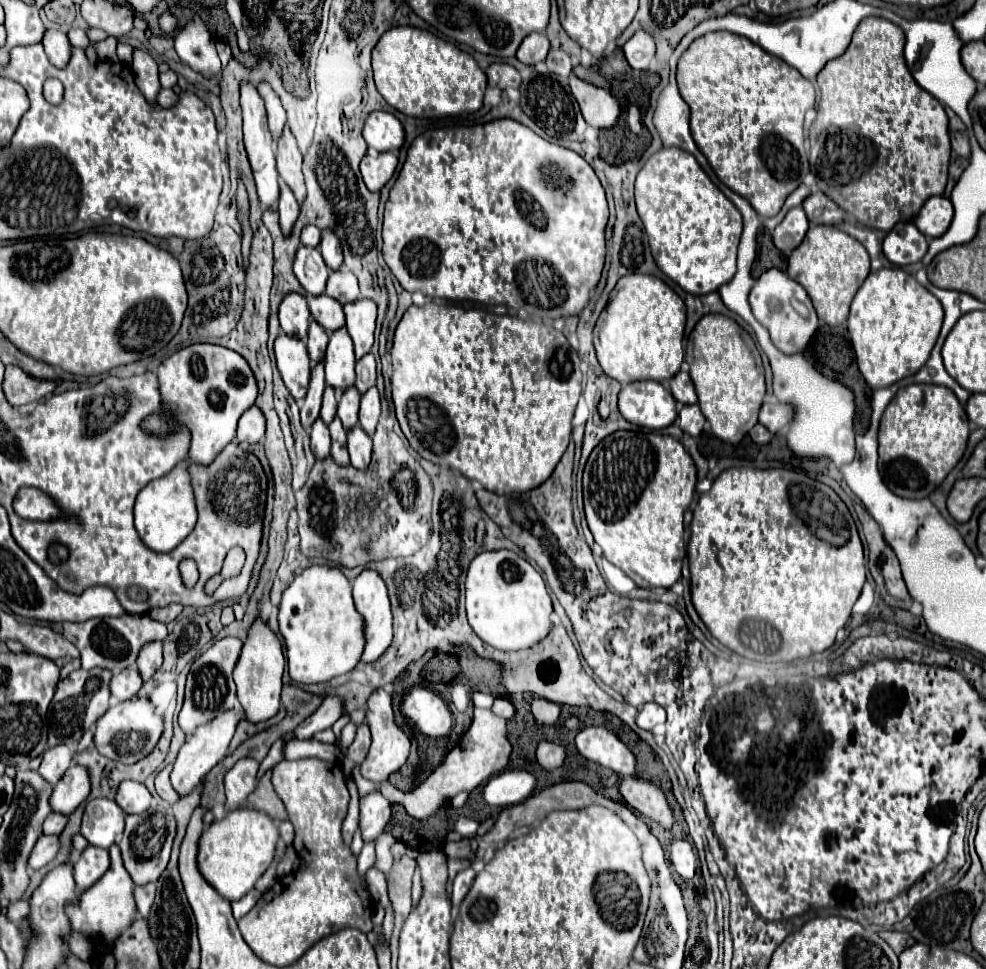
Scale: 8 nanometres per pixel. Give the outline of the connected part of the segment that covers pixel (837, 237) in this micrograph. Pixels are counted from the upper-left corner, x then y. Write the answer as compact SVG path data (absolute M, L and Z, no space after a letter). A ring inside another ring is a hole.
M811 225L803 243L789 255L787 273L805 287L819 319L827 325L843 325L849 317L849 305L869 275L869 255L865 247L843 233L841 229L827 225Z

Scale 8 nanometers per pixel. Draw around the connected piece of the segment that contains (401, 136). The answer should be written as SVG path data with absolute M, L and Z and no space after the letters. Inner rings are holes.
M373 111L363 129L363 137L375 151L397 151L405 141L405 131L401 121L393 113Z

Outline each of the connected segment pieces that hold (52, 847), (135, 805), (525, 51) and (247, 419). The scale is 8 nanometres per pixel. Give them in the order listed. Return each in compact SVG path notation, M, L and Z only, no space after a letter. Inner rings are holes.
M41 835L31 851L31 857L27 863L29 869L45 867L49 861L53 861L55 853L57 853L57 837L55 835Z
M121 781L115 803L125 811L125 813L143 813L149 803L151 803L151 793L143 783L137 781Z
M531 33L523 39L517 51L517 59L525 65L535 65L545 61L547 51L549 51L549 39L543 33Z
M249 407L241 419L239 419L239 427L237 427L237 443L259 443L265 435L265 417L259 411L259 407Z

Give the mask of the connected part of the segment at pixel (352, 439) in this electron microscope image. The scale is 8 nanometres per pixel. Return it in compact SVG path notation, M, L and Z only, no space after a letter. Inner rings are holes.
M355 425L355 429L351 429L351 433L347 433L347 449L351 455L351 465L355 465L357 469L365 469L371 461L371 437L367 433L363 433L363 429L359 429L359 425Z

